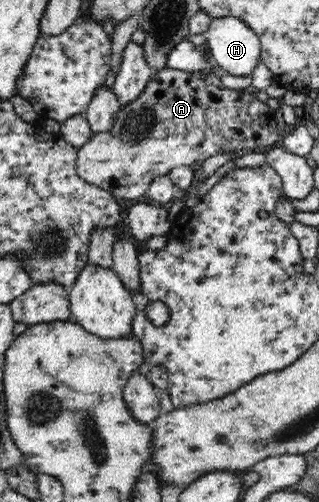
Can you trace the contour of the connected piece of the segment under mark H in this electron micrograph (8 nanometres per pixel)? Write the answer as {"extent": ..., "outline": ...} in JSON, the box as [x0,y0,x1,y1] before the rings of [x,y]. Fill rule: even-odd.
{"extent":[204,17,261,78],"outline":[[[233,17],[212,20],[204,36],[211,57],[227,74],[249,78],[261,63],[259,37],[240,20]]]}

